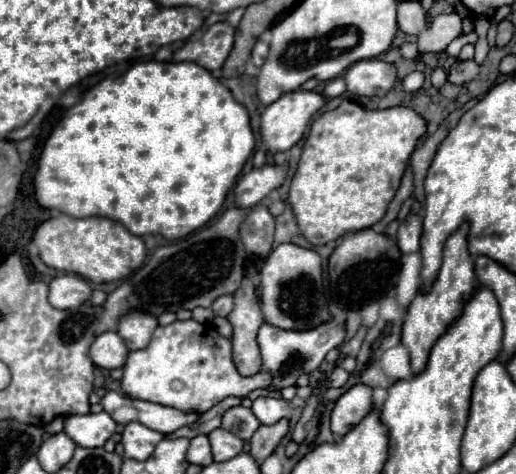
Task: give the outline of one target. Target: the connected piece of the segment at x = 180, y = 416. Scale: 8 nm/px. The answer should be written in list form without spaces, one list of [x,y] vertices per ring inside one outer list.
[[[108,391],[102,397],[102,407],[104,411],[116,421],[116,423],[144,423],[146,427],[160,431],[160,433],[172,433],[180,427],[192,425],[194,421],[200,419],[198,411],[180,411],[180,409],[172,409],[166,405],[158,405],[158,403],[148,403],[148,401],[138,401],[138,399],[130,399],[122,393],[116,391]]]

